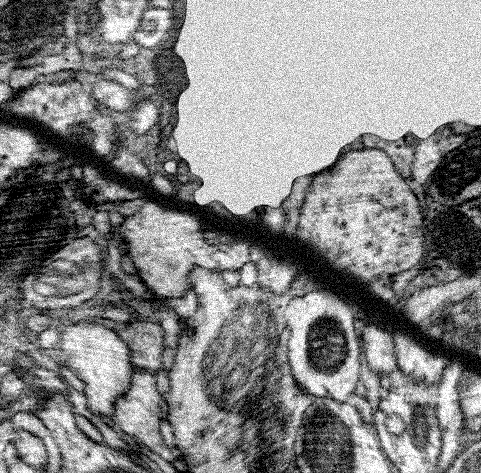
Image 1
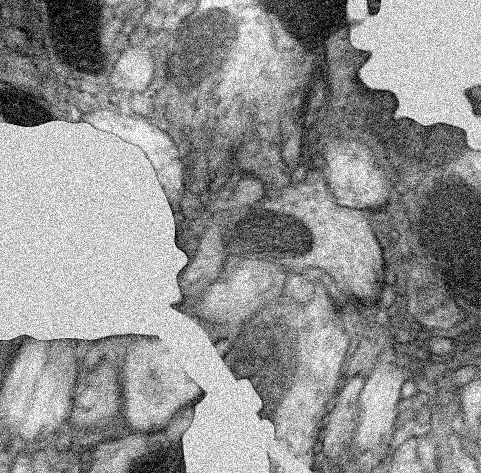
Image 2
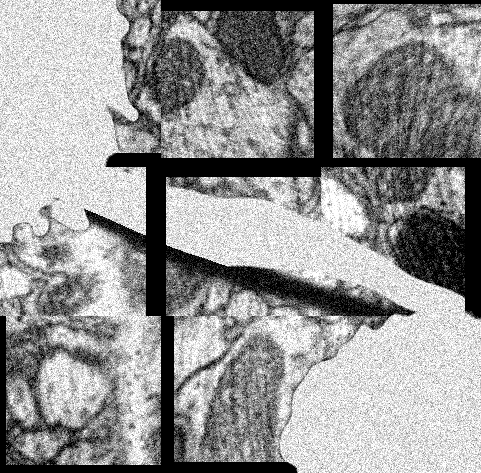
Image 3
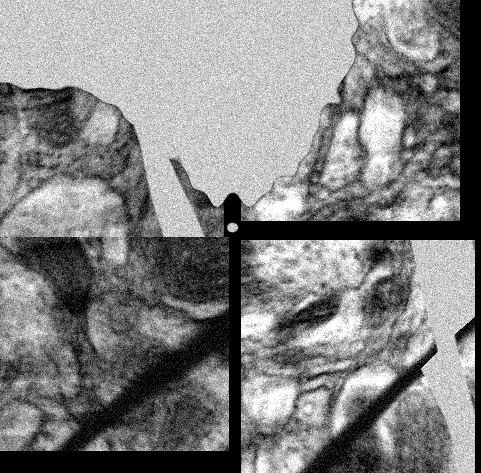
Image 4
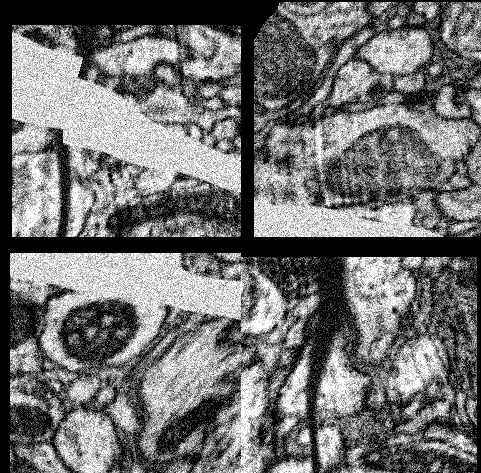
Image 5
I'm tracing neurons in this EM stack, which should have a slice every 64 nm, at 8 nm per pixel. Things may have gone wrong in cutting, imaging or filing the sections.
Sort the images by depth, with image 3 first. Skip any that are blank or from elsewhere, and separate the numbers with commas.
3, 2, 4, 1, 5

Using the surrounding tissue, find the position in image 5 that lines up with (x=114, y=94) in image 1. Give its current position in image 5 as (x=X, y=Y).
(x=410, y=371)

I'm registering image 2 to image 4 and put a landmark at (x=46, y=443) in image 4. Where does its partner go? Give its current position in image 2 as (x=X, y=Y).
(x=272, y=205)

